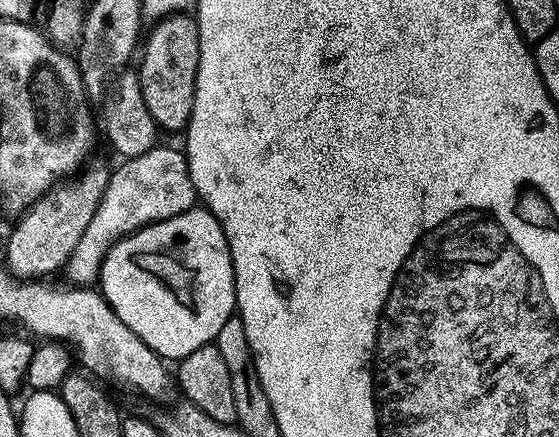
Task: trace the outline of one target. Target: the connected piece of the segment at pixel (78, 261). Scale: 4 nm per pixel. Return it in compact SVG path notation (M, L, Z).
M160 143L142 155L129 157L119 163L121 165L117 169L111 170L108 186L98 203L98 211L94 211L94 219L90 219L86 231L82 231L82 237L68 259L66 274L73 286L88 287L99 278L100 263L115 241L156 221L182 215L182 211L197 204L188 159L181 150L179 153Z

